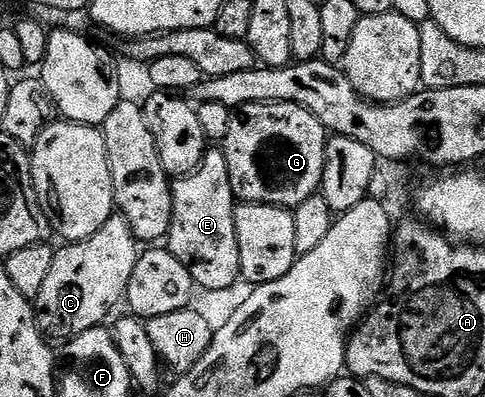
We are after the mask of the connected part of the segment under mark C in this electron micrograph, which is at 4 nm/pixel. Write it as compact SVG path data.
M112 215L105 223L105 227L101 227L101 231L97 231L97 235L84 241L64 244L62 247L56 248L53 268L49 271L44 286L41 287L41 295L34 298L33 304L37 314L39 332L52 342L66 343L85 331L100 328L106 322L103 320L110 315L111 308L122 297L128 296L129 278L133 275L133 267L137 267L141 245L135 240L126 219L121 215Z

